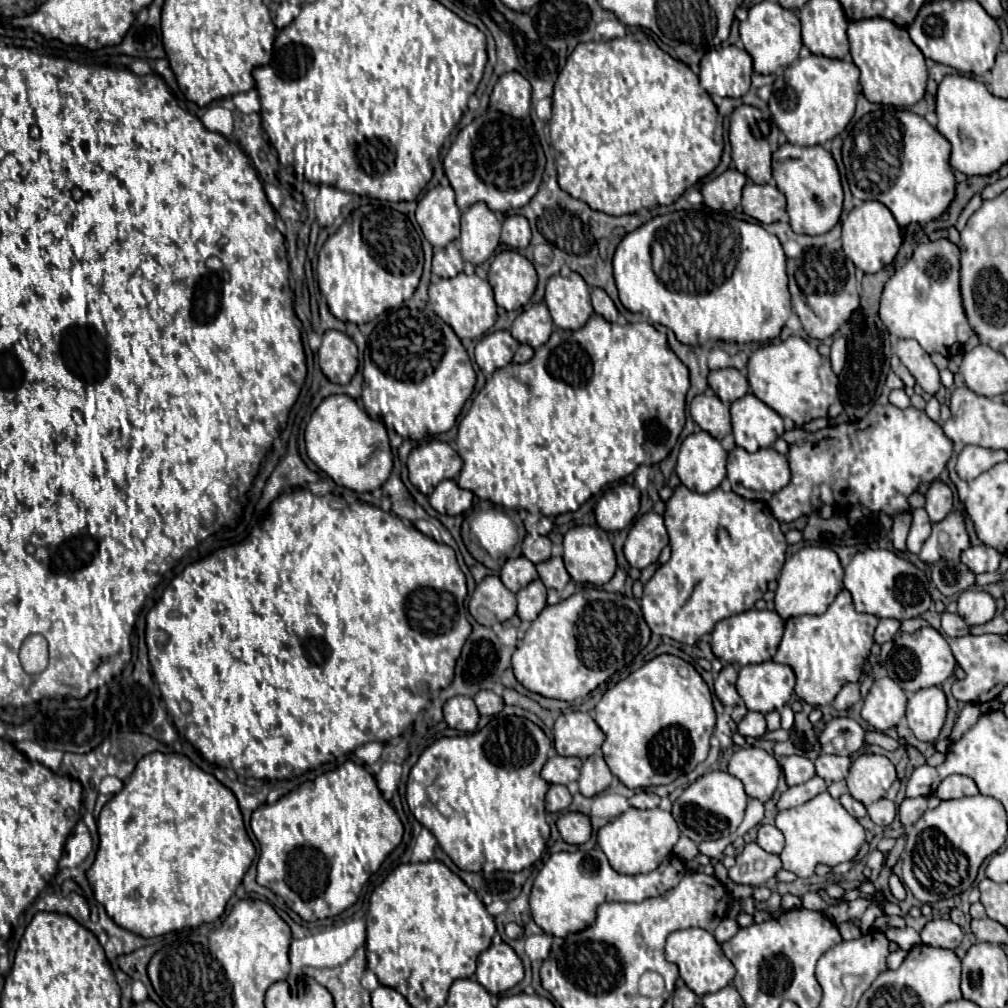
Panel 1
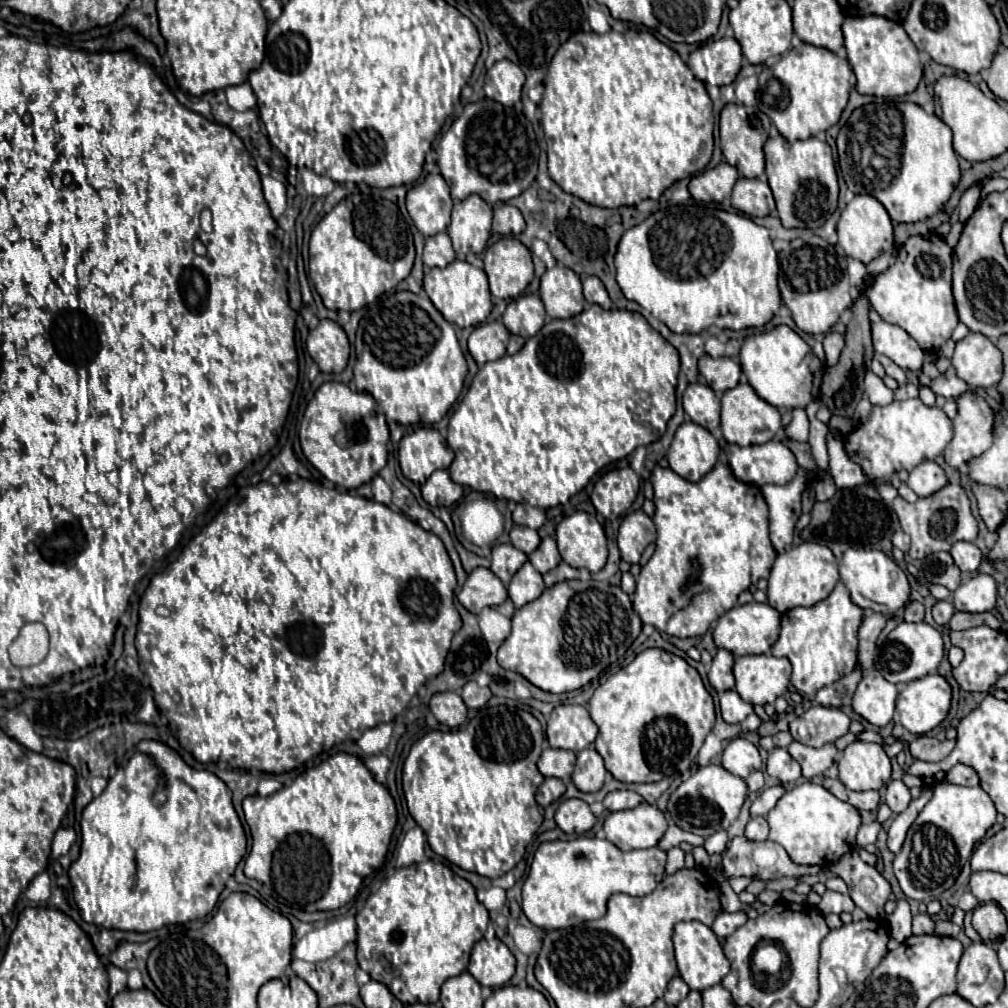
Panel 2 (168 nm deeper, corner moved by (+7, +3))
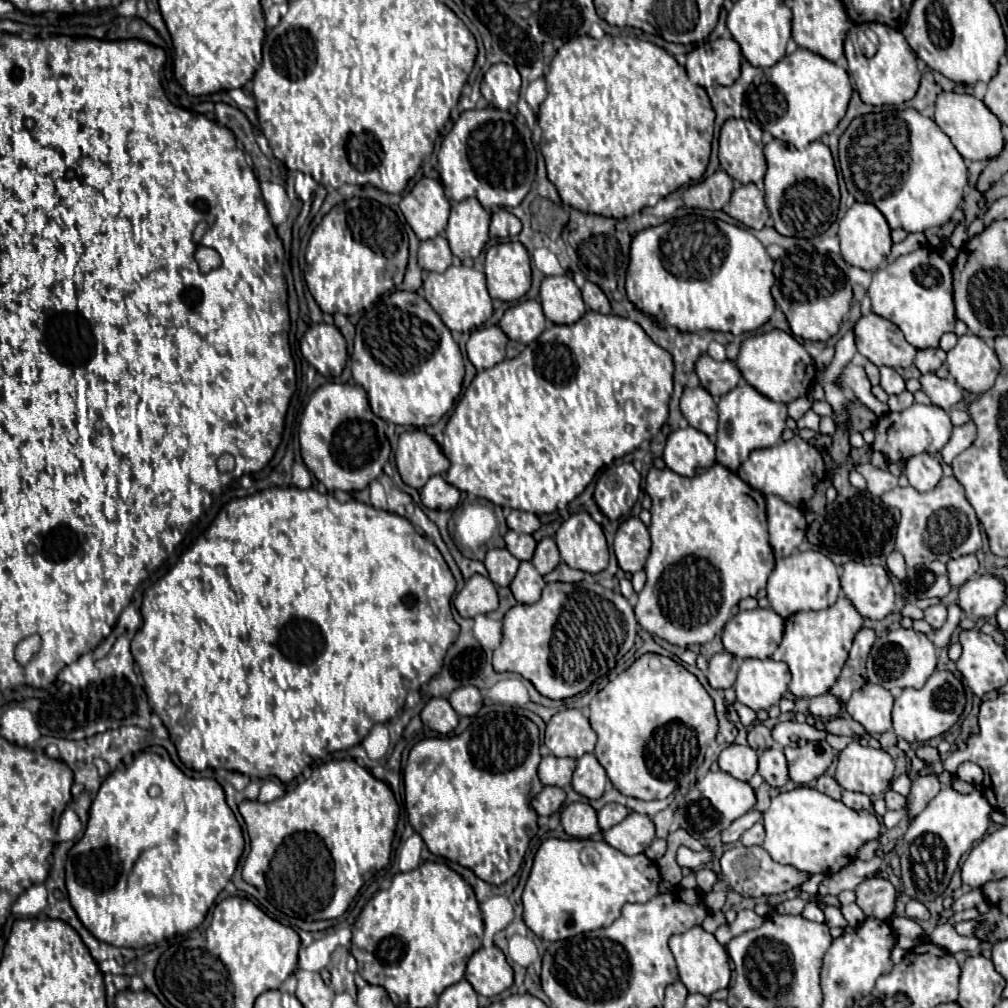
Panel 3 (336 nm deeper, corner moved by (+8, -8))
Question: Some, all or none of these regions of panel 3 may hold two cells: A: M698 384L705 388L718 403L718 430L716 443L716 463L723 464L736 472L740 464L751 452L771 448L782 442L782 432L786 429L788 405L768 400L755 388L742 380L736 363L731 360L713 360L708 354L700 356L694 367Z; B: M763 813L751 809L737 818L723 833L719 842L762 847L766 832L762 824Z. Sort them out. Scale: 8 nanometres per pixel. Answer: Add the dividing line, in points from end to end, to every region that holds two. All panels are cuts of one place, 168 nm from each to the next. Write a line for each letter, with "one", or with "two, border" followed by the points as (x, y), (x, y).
A: two, border (741, 379), (729, 391), (717, 400)
B: two, border (761, 821), (757, 821), (752, 825), (739, 838), (739, 843)

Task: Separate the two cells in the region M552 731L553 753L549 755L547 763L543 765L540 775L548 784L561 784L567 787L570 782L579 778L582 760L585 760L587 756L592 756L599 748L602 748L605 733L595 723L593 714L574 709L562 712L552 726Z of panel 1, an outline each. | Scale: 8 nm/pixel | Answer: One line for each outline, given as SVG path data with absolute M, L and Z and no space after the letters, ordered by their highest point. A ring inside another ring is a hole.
M574 709L562 712L557 718L557 721L552 726L553 733L553 752L559 756L576 757L580 760L585 760L587 756L592 756L602 748L605 740L605 733L597 723L595 723L593 714L589 712L580 712Z
M553 752L543 765L540 775L548 784L561 784L567 787L570 782L579 778L581 762L579 758L559 756Z

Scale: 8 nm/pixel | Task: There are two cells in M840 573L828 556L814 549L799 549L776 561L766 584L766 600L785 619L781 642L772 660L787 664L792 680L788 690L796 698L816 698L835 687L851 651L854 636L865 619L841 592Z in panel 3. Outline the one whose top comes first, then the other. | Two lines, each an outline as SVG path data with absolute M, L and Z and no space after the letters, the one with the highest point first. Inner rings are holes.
M799 549L776 561L766 584L766 600L776 614L787 619L802 611L818 611L835 604L840 596L840 573L828 556L814 549Z
M840 593L835 604L818 611L802 611L785 619L781 642L772 660L787 664L792 680L788 690L796 698L816 698L835 687L851 651L854 636L864 627L865 619L855 605Z

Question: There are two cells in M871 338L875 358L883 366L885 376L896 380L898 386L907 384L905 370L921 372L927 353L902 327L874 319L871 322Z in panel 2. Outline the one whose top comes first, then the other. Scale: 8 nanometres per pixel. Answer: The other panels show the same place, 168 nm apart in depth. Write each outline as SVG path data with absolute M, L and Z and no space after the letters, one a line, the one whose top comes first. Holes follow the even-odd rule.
M874 319L871 322L871 338L875 354L885 355L902 370L921 372L927 353L902 327Z
M875 354L875 358L880 361L880 364L883 366L885 371L885 376L890 377L897 381L898 386L903 386L907 384L907 377L905 370L902 370L901 367L898 367L894 361L890 358L885 357L882 354Z

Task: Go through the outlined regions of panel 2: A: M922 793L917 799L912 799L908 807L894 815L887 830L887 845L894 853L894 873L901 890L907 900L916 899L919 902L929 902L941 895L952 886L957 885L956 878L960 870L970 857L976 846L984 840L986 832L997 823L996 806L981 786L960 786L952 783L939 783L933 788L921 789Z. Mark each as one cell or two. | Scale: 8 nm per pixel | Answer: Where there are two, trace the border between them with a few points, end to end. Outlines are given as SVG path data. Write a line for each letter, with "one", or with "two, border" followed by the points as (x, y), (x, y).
A: two, border (933, 788), (931, 796), (907, 829), (900, 849), (896, 854)

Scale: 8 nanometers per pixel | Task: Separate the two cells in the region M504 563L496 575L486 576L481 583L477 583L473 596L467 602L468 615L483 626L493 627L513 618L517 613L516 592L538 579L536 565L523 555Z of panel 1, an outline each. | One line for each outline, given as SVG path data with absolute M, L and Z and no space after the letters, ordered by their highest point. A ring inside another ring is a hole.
M523 555L519 558L508 559L504 563L504 566L498 570L498 574L504 587L507 587L513 593L525 588L532 580L538 579L536 565Z
M498 573L486 576L481 583L477 583L467 607L468 615L479 624L493 627L516 615L516 593L504 587Z

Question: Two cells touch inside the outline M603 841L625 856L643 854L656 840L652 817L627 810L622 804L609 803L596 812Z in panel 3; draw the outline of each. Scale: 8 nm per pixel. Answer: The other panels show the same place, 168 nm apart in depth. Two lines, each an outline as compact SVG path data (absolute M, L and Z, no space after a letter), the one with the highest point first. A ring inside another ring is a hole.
M609 803L605 804L596 814L599 827L601 827L602 832L605 832L605 830L615 826L615 824L623 822L625 817L629 815L629 810L627 810L626 806L622 806L622 804Z
M632 811L623 822L602 833L603 841L625 856L643 854L656 840L656 828L652 817Z

